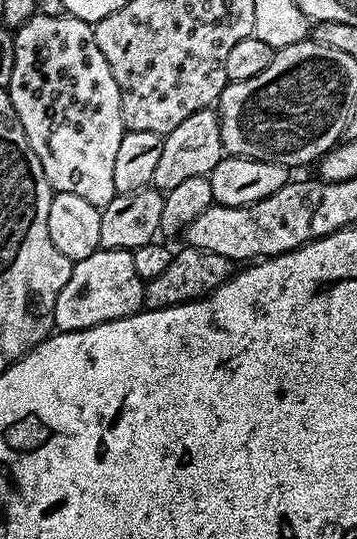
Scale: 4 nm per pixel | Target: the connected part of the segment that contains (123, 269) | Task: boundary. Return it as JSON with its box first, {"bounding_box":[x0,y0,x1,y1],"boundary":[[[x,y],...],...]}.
{"bounding_box":[54,249,145,331],"boundary":[[[96,249],[87,259],[73,262],[71,279],[55,299],[54,330],[83,331],[99,323],[140,313],[145,303],[145,281],[135,271],[135,259],[127,249]]]}

